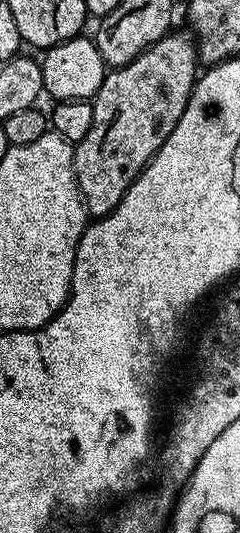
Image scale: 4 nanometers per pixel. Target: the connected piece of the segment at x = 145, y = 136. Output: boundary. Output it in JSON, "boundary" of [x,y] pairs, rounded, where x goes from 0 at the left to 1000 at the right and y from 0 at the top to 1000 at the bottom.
{"boundary":[[[708,58],[704,66],[646,79],[542,120],[442,133],[438,152],[413,161],[400,180],[383,182],[379,244],[363,244],[363,259],[333,263],[304,280],[321,355],[354,373],[354,394],[375,407],[450,405],[463,394],[479,394],[479,386],[496,386],[513,364],[529,364],[575,326],[617,311],[679,266],[696,266],[713,244],[729,244],[763,206],[788,195],[804,159],[829,141],[821,86],[800,66],[767,68],[738,58]]]}

